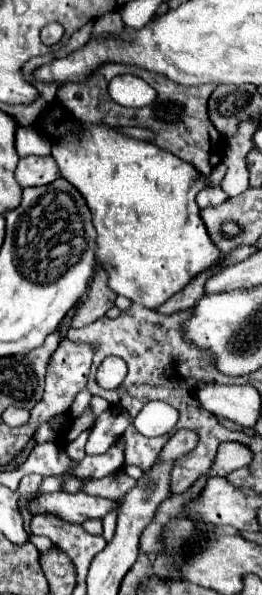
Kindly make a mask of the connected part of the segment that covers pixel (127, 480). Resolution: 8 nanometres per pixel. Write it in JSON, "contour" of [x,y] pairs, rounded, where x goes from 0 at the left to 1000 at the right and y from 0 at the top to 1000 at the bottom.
{"contour":[[[454,790],[439,797],[378,803],[378,807],[324,807],[317,824],[332,830],[355,830],[355,834],[401,834],[401,837],[462,840],[508,817],[515,817],[508,803]]]}

